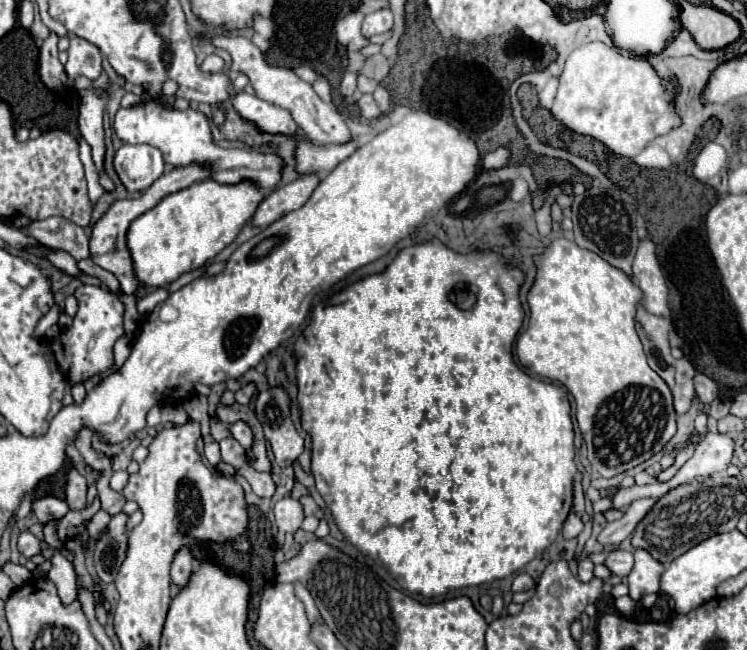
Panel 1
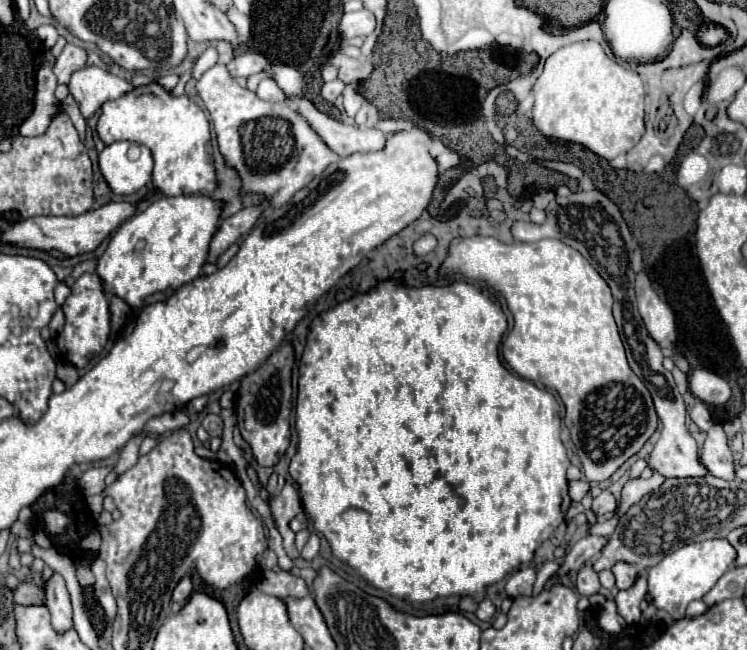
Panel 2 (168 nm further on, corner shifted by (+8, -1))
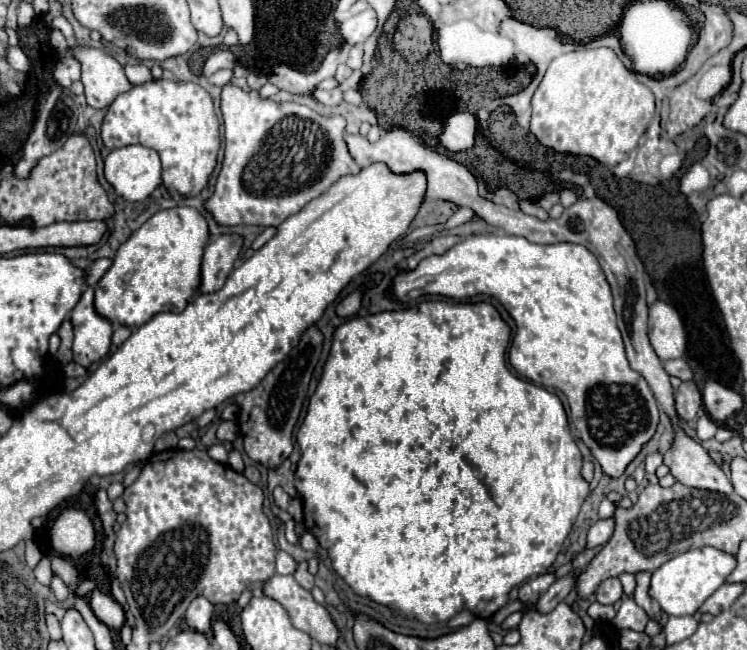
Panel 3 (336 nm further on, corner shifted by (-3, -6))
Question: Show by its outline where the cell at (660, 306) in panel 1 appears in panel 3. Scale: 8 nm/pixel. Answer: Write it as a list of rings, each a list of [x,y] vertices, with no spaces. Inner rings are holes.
[[[657,299],[649,307],[649,341],[661,361],[683,357],[687,335],[675,307]]]

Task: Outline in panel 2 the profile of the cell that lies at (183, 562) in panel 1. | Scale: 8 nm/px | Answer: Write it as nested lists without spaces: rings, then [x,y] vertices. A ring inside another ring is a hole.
[[[182,578],[182,580],[178,582],[174,594],[172,594],[172,600],[174,600],[174,602],[184,602],[184,600],[190,596],[190,592],[192,592],[192,582],[190,582],[190,578]]]

